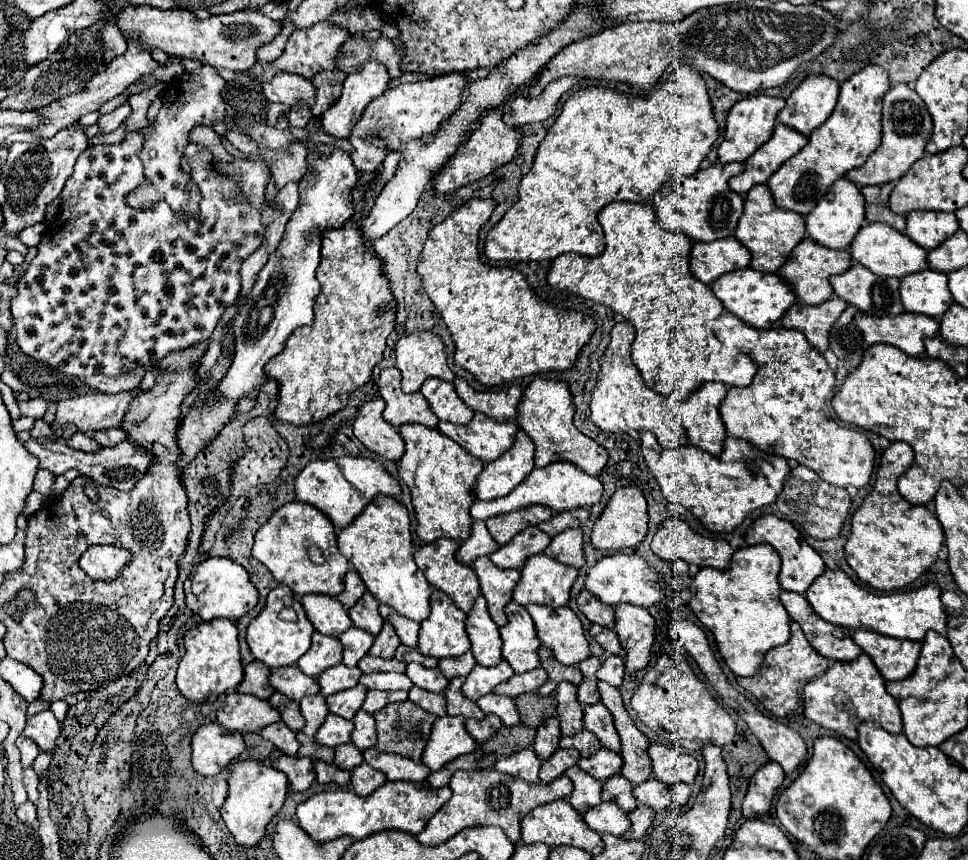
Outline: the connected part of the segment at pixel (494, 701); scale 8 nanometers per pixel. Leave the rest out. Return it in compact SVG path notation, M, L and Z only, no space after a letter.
M490 692L490 694L482 696L476 704L482 708L482 712L500 716L504 726L516 726L520 722L520 716L518 716L518 710L516 710L516 704L512 698L498 696L498 694Z

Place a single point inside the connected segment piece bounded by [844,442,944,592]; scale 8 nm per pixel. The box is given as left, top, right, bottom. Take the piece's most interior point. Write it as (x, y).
(891, 542)

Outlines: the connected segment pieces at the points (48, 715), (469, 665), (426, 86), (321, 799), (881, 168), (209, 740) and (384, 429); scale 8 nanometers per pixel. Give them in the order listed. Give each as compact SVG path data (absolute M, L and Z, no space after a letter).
M42 710L40 714L28 718L22 736L32 738L40 750L54 750L56 738L60 736L60 724L50 710Z
M466 652L456 658L442 658L438 668L444 672L444 676L448 680L452 680L456 676L468 676L468 672L474 668L474 664L476 664L476 660L474 660L472 652Z
M454 72L454 74L418 80L414 84L400 84L392 90L386 90L376 100L372 100L368 104L368 110L364 110L360 122L354 126L352 136L348 138L354 146L354 152L350 156L358 172L378 170L386 154L398 150L402 142L436 132L440 124L460 108L462 92L466 90L466 86L468 86L468 78L464 74Z
M386 780L370 796L358 796L356 792L350 792L350 790L334 790L334 792L328 790L328 792L314 794L312 798L308 798L296 808L296 816L298 816L298 824L316 842L328 842L344 834L352 836L354 840L362 840L370 834L390 830L390 828L416 836L424 830L430 816L436 814L450 800L450 796L452 796L452 790L448 786L432 788L426 780L424 782Z
M896 84L884 96L882 144L872 152L872 156L860 168L852 168L846 174L846 178L852 180L856 186L896 182L906 174L906 170L916 160L920 160L924 156L930 136L932 136L932 120L930 120L930 112L928 112L926 104L908 84Z
M210 722L192 736L192 766L202 776L216 776L244 748L240 732L228 732L218 722Z
M374 398L360 406L354 422L354 436L368 450L396 462L404 454L404 440L400 432L382 418L382 410L384 410L382 398Z

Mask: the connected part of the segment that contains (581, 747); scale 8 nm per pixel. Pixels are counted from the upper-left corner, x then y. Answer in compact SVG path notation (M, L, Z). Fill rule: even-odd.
M582 730L582 732L576 732L574 736L562 736L560 738L560 748L576 748L582 758L588 758L594 752L598 752L602 748L602 744L592 732Z

